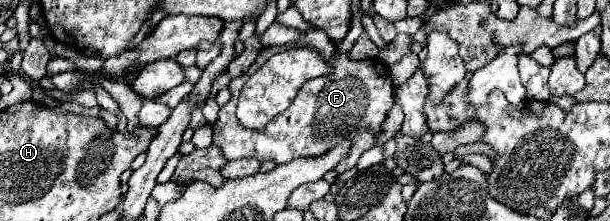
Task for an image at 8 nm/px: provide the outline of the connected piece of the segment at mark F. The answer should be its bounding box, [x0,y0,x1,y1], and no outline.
[213,28,393,174]

